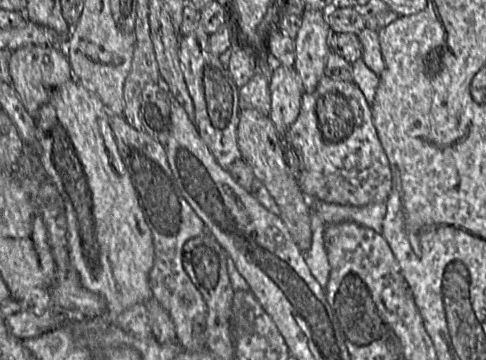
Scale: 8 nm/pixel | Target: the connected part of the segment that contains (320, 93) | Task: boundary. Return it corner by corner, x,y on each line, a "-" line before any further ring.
323,76
313,93
303,94
299,115
283,140
299,161
296,179
309,199
351,206
387,200
392,186
389,160
374,126
371,106
353,81

